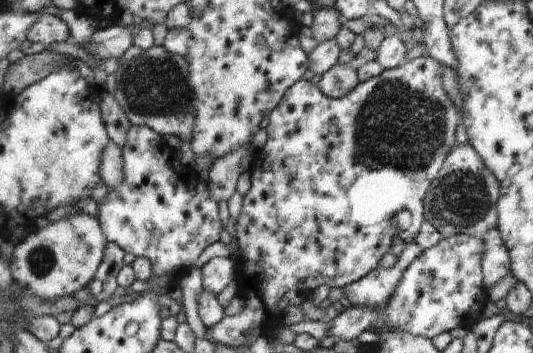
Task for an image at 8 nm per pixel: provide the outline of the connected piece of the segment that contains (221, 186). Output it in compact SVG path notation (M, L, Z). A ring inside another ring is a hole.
M249 145L216 159L212 163L208 182L212 195L218 202L228 201L236 190L237 180L241 173L243 173L240 167L240 159L248 148Z

